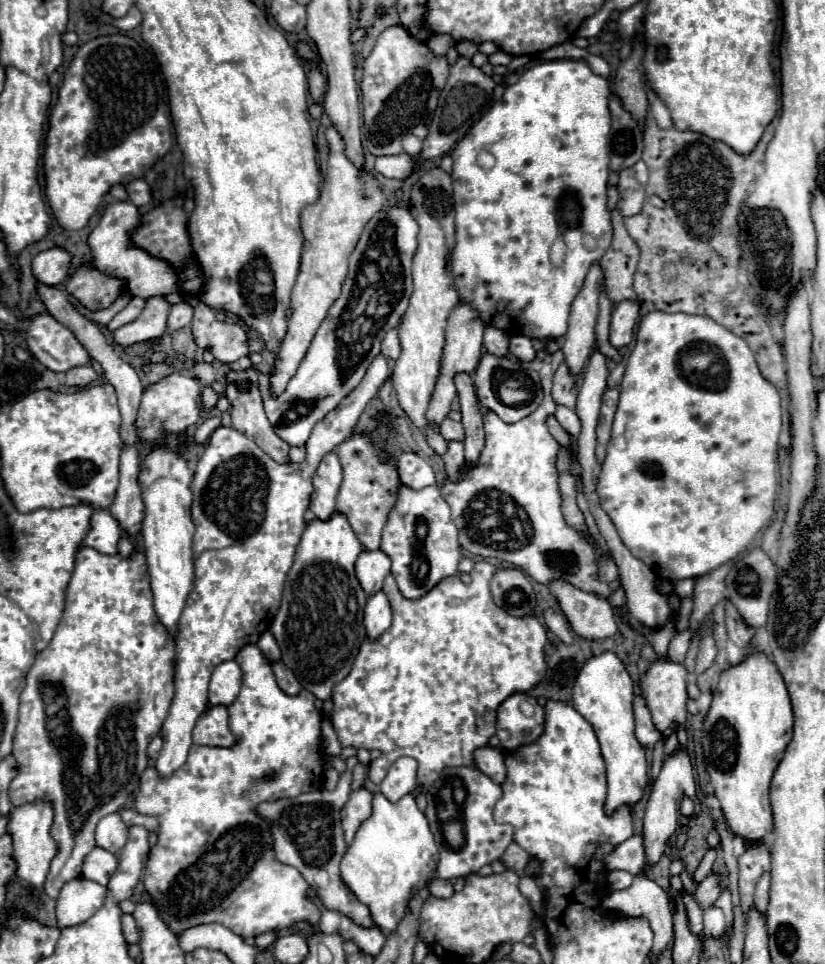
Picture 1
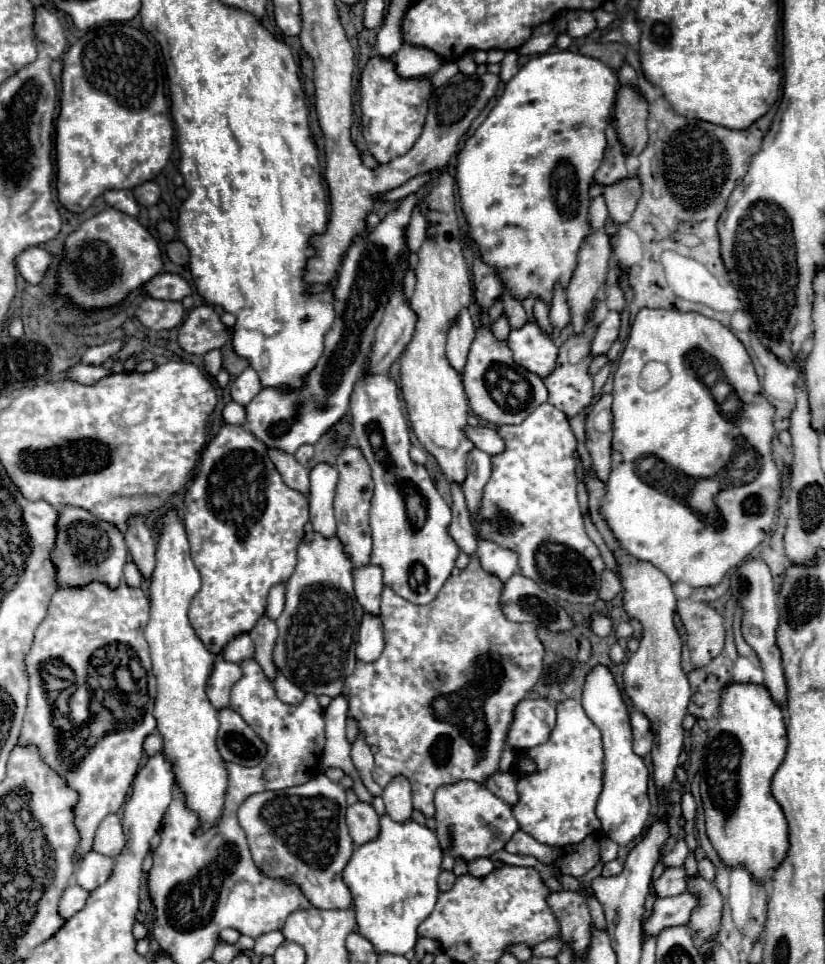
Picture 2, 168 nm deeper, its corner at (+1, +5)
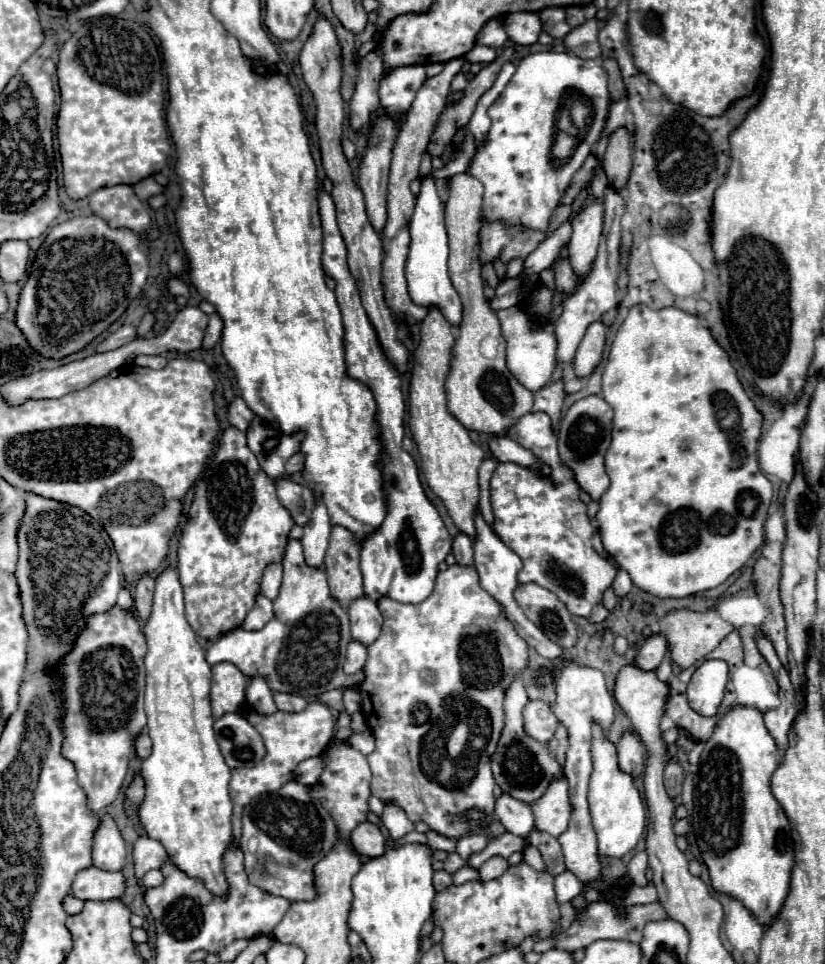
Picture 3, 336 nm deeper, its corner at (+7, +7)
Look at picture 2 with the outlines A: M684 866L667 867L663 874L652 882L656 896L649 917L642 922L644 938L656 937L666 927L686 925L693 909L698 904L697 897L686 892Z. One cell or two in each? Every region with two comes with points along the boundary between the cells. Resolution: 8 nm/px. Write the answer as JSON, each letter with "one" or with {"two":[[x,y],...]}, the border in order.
{"A":{"two":[[686,892],[671,896],[656,898]]}}

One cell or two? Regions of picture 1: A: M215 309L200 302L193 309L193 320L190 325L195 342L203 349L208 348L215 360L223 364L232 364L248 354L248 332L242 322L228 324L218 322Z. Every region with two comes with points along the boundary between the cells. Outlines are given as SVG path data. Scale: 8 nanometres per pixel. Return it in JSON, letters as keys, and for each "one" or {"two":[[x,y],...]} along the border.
{"A":"one"}

